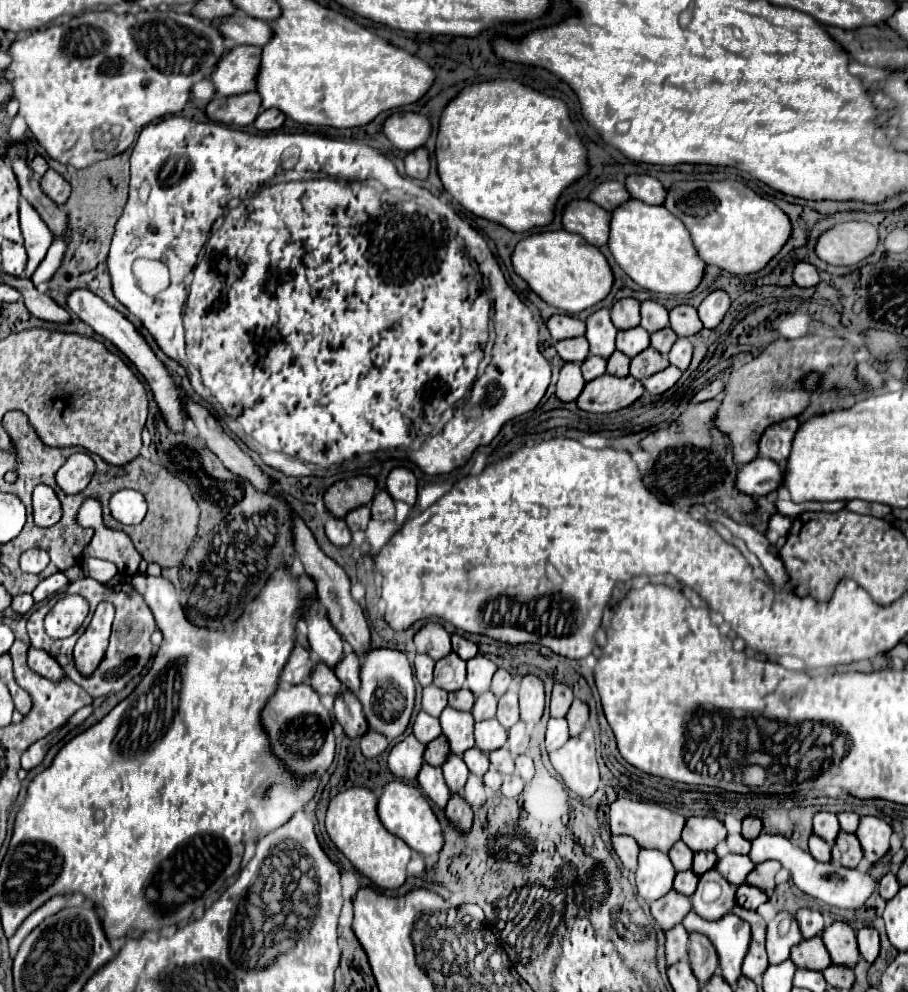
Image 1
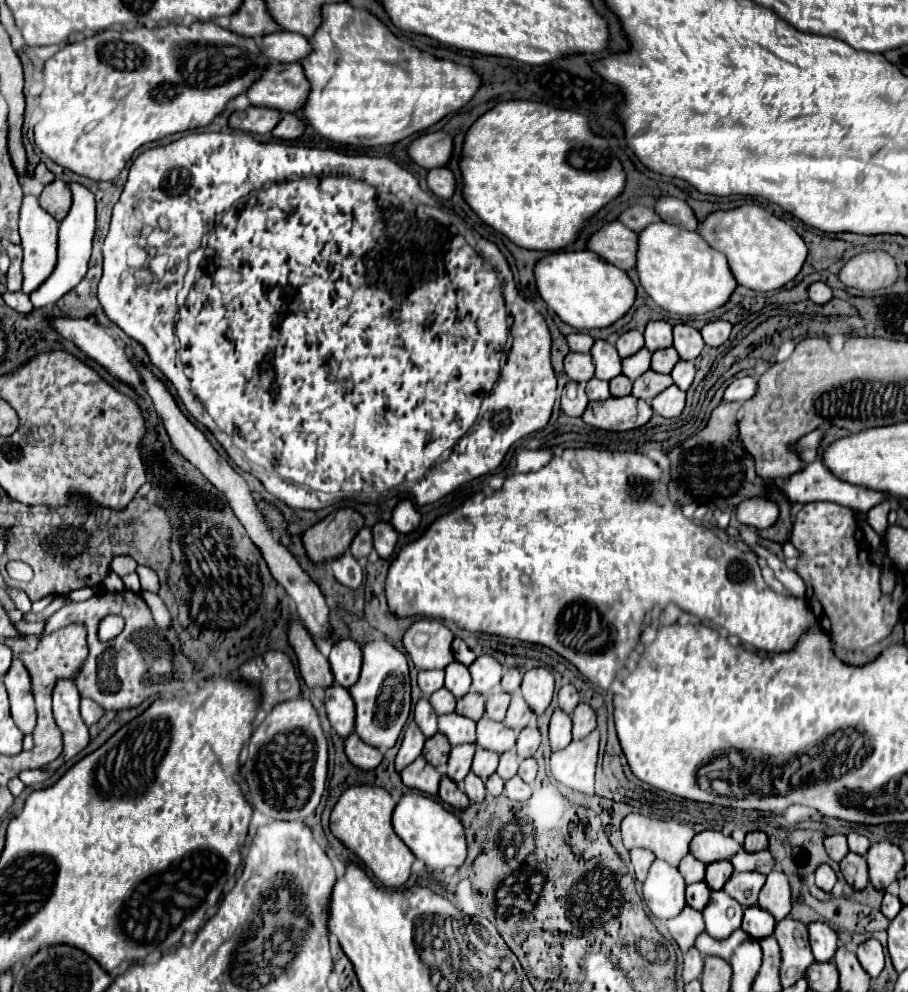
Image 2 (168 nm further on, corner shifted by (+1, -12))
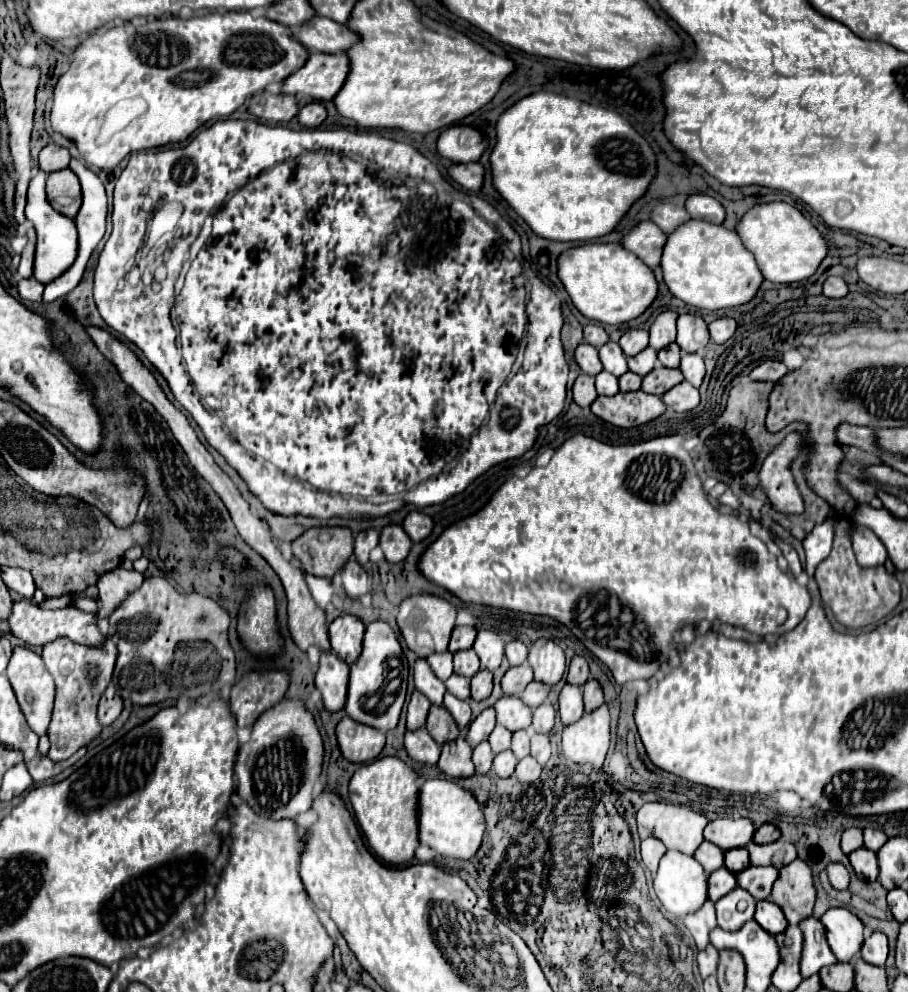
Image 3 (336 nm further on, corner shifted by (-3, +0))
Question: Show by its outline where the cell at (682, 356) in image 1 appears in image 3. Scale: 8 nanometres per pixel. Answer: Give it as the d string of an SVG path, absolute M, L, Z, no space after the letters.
M683 354L679 368L689 384L693 384L695 388L701 386L703 376L705 376L705 364L703 364L701 354Z

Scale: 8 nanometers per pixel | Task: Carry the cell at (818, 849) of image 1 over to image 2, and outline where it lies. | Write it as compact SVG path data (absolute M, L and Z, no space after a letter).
M819 864L819 868L815 870L815 884L819 888L831 892L833 886L835 886L835 882L837 882L837 876L835 876L833 868L829 864Z

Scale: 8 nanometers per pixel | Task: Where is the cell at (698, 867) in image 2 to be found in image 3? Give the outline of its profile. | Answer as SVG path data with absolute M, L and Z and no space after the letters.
M703 842L697 852L695 852L695 858L705 866L705 870L711 874L715 870L719 870L723 866L723 856L725 856L725 850L719 850L715 844L711 842Z

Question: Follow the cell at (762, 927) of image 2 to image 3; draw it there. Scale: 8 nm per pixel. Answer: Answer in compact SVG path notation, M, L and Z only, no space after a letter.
M763 900L763 902L757 904L755 920L769 934L779 934L779 932L783 932L783 928L787 928L787 918L785 918L783 910L775 902L771 902L771 900Z

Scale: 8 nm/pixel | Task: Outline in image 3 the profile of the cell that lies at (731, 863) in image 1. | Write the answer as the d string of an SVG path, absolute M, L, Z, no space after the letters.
M749 866L737 874L737 882L745 888L755 900L767 900L771 896L771 888L779 878L777 868L763 868L763 866Z

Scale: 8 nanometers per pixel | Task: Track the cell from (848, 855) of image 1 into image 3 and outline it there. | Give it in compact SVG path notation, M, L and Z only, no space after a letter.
M859 848L855 852L849 854L851 866L855 868L855 874L865 880L865 882L875 882L879 876L879 866L877 866L877 854L867 850L867 848Z

